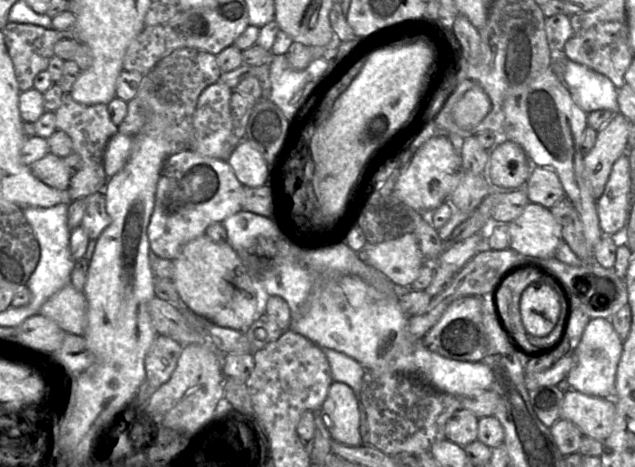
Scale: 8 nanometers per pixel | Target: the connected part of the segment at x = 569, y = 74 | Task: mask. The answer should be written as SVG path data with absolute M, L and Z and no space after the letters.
M567 59L560 77L573 100L585 113L595 110L619 113L618 89L607 76Z

